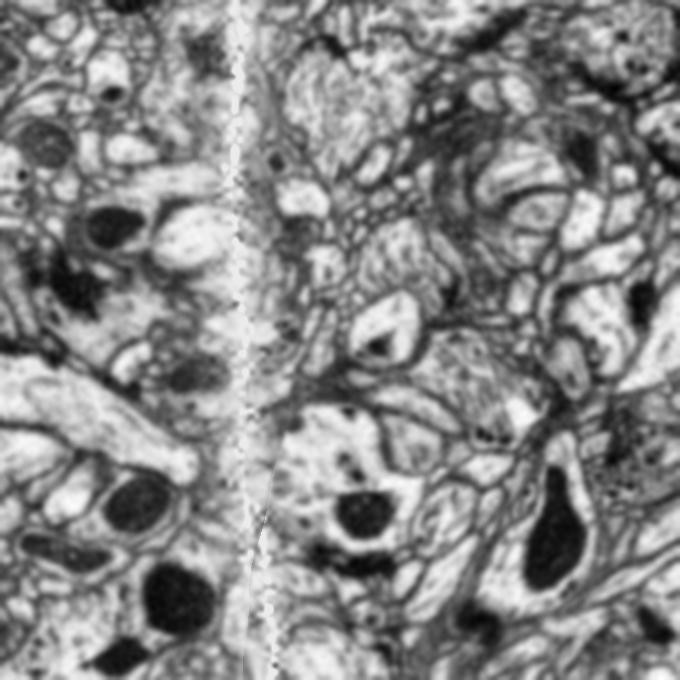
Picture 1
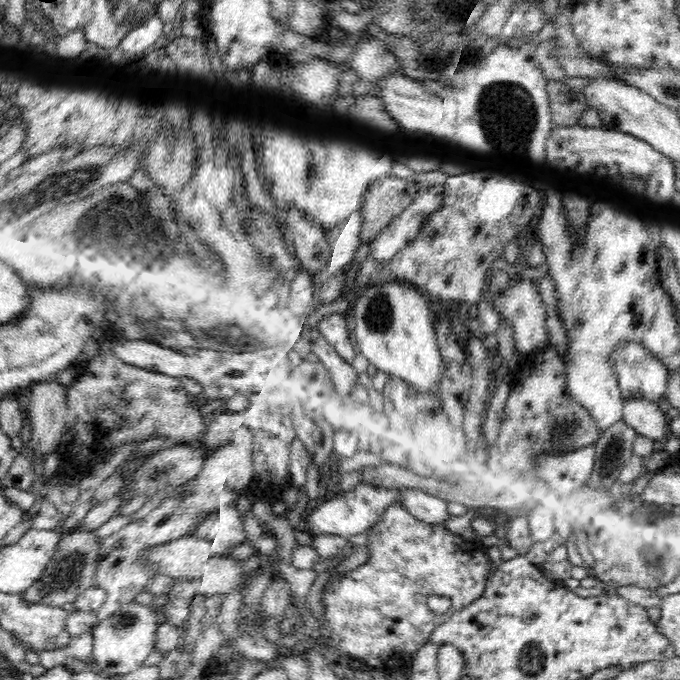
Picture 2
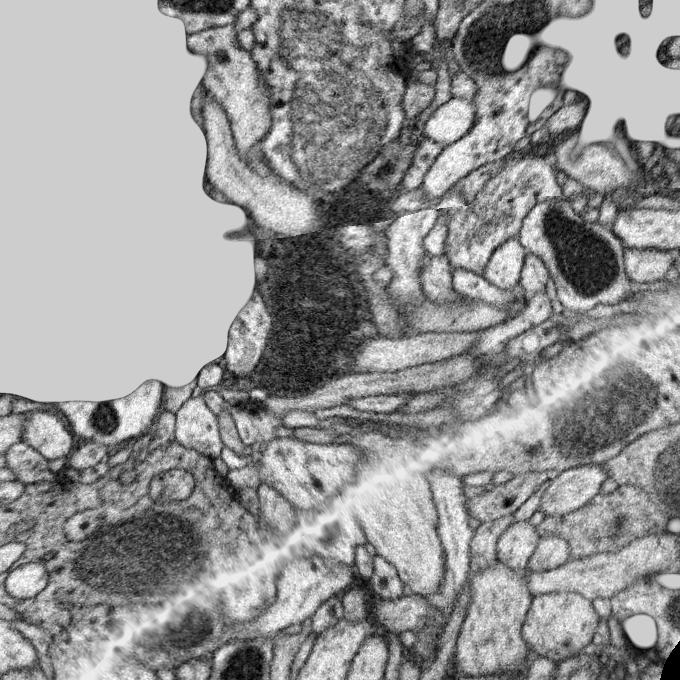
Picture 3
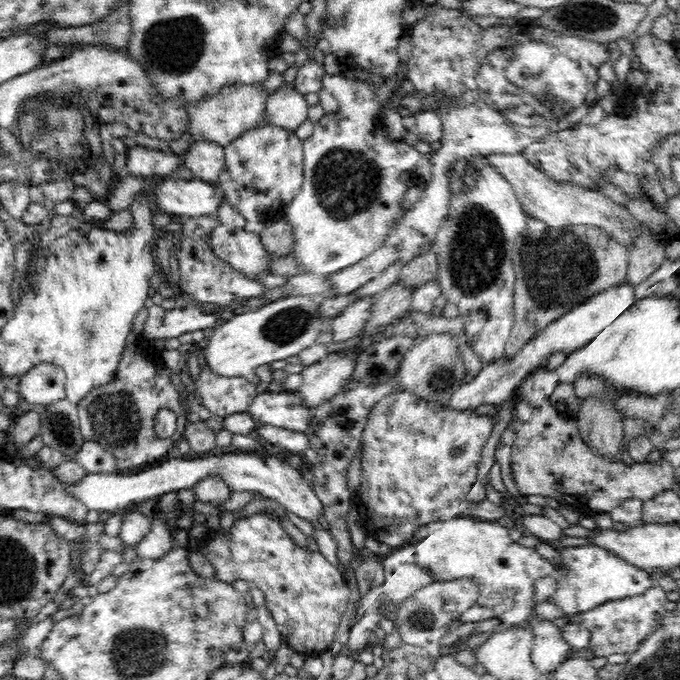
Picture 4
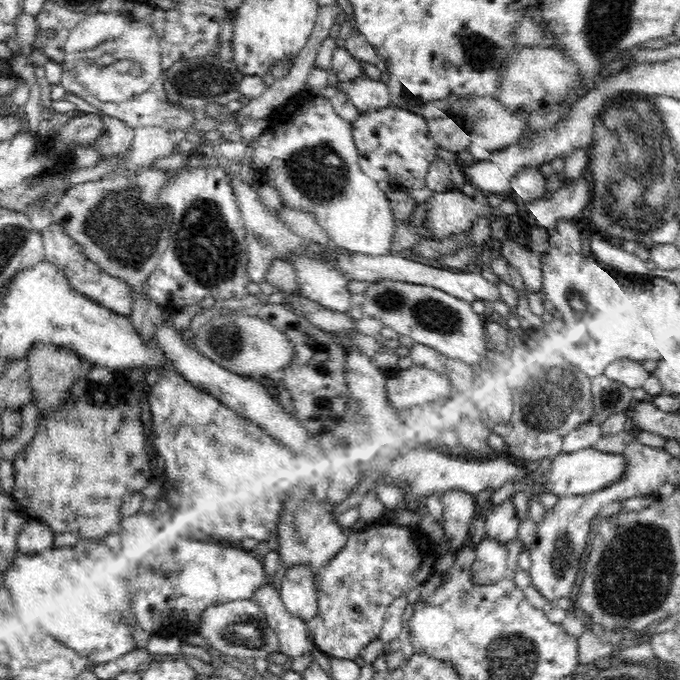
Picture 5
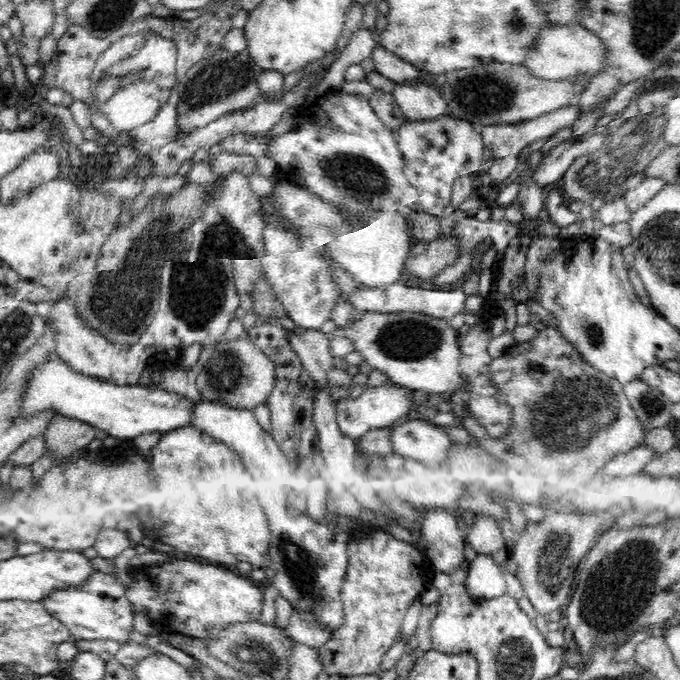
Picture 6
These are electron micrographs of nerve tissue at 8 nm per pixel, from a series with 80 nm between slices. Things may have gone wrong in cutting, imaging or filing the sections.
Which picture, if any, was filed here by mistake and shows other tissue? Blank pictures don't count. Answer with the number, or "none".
3

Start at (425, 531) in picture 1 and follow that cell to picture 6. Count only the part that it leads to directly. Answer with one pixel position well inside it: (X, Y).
(443, 160)

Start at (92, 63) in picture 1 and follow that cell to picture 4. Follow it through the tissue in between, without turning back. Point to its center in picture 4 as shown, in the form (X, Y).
(506, 655)

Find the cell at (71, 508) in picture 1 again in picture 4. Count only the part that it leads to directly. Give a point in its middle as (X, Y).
(499, 383)

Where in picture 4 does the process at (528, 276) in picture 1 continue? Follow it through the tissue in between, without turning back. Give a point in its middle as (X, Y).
(161, 324)

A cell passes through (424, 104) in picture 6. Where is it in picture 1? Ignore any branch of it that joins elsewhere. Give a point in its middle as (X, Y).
(404, 578)

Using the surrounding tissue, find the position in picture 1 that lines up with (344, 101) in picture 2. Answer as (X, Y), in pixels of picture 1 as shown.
(392, 597)

